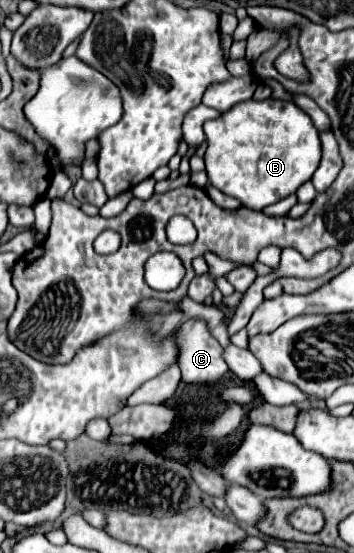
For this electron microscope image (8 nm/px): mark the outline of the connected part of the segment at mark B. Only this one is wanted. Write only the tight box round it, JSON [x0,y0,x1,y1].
[204,100,320,210]

